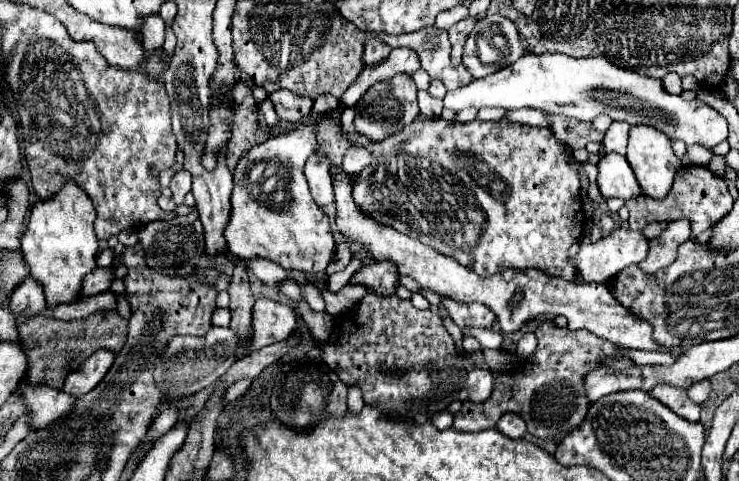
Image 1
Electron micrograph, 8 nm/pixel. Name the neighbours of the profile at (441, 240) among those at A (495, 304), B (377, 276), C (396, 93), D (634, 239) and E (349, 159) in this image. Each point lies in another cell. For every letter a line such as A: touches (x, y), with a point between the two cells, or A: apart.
A: touches (434, 248)
B: apart
C: touches (383, 137)
D: touches (570, 265)
E: touches (369, 157)

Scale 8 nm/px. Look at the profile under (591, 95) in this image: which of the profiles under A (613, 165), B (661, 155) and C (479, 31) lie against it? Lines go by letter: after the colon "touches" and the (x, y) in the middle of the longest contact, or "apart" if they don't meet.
A: apart
B: touches (654, 128)
C: touches (501, 68)

